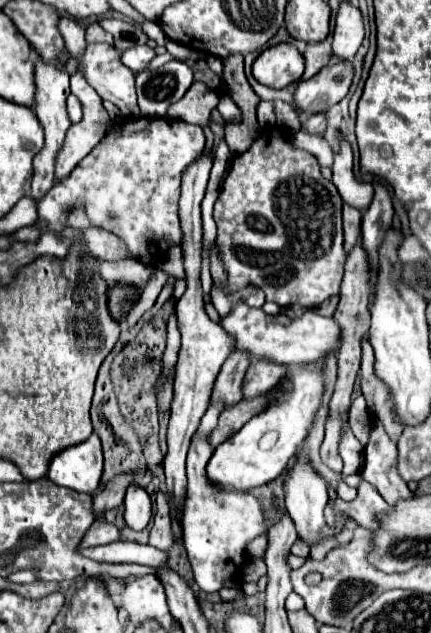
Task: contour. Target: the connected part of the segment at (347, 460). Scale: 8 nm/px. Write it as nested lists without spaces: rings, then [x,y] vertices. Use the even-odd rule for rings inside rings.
[[[345,415],[345,435],[341,437],[341,443],[339,443],[339,455],[341,455],[343,463],[345,463],[343,475],[357,473],[363,467],[363,445],[351,433],[347,419],[349,419],[349,415]]]

